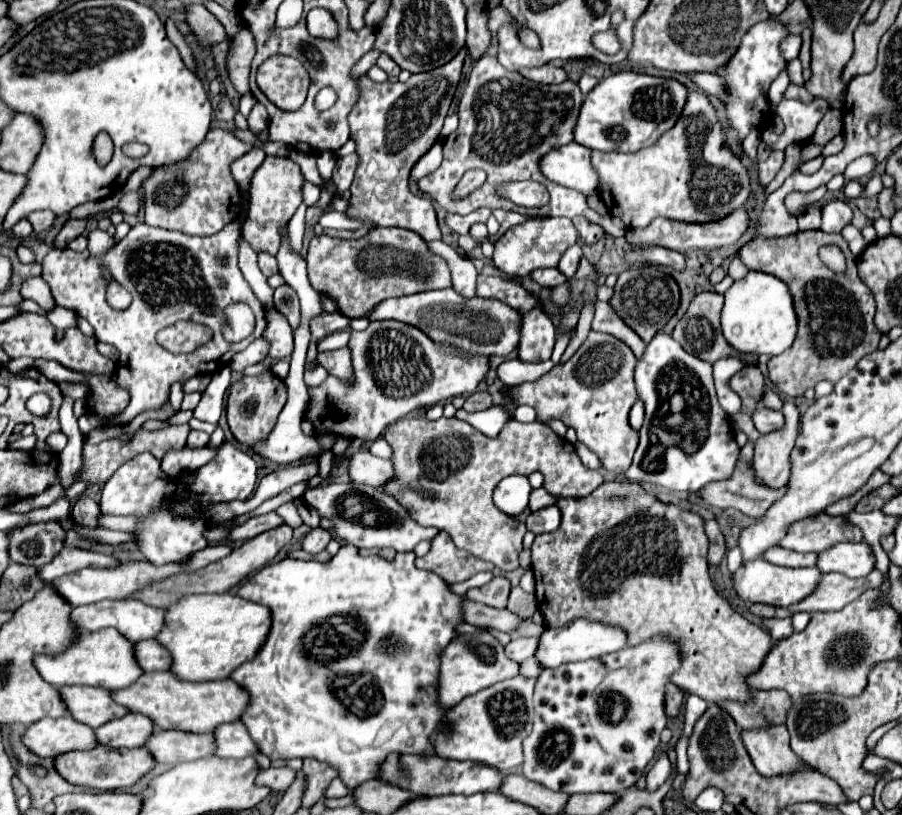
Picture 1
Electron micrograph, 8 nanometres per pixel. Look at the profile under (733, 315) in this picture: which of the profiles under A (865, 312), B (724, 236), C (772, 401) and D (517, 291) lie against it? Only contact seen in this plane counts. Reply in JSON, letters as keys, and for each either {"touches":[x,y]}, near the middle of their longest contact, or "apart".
{"A":{"touches":[792,304]},"B":"apart","C":"apart","D":"apart"}

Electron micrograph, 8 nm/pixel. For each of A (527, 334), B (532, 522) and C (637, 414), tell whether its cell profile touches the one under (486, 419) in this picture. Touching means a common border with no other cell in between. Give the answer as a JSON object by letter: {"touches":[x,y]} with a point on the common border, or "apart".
{"A":"apart","B":"apart","C":"apart"}

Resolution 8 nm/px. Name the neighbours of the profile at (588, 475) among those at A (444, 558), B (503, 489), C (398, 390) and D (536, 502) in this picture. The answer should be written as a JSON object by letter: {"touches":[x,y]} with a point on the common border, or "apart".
{"A":{"touches":[467,551]},"B":{"touches":[494,491]},"C":{"touches":[394,423]},"D":{"touches":[549,492]}}

